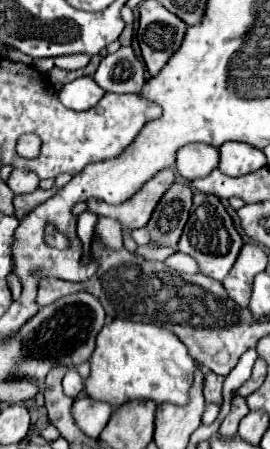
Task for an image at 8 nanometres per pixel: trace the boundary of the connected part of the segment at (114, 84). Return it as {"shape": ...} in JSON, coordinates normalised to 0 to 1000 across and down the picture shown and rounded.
{"shape":[[[444,107],[422,120],[393,120],[348,165],[348,178],[393,205],[430,209],[511,209],[541,183],[533,147],[489,107]]]}

